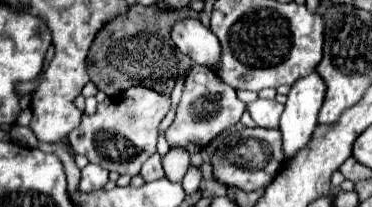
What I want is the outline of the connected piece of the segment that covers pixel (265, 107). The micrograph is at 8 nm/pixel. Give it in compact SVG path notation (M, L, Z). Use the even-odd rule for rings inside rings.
M257 99L257 101L247 105L247 111L249 111L249 115L253 117L253 121L259 127L277 127L279 125L279 117L283 113L283 105L277 103L275 99L273 101Z

